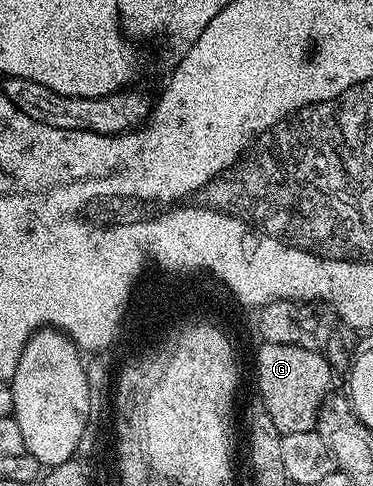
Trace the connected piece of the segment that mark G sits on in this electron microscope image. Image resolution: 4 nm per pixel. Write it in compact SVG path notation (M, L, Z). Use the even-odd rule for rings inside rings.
M263 342L256 353L256 385L264 400L263 412L274 419L281 435L294 431L313 431L322 403L333 392L334 372L323 352L286 343Z

